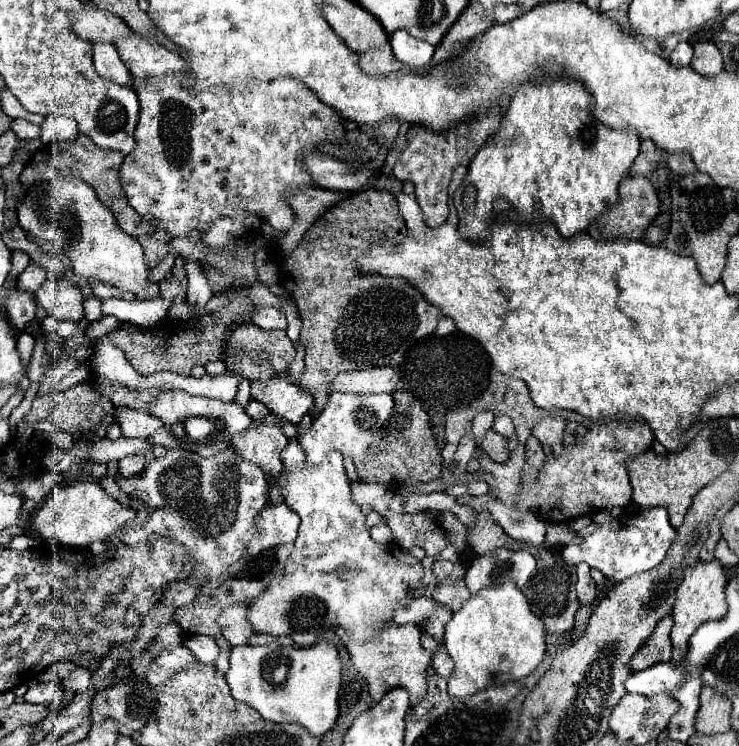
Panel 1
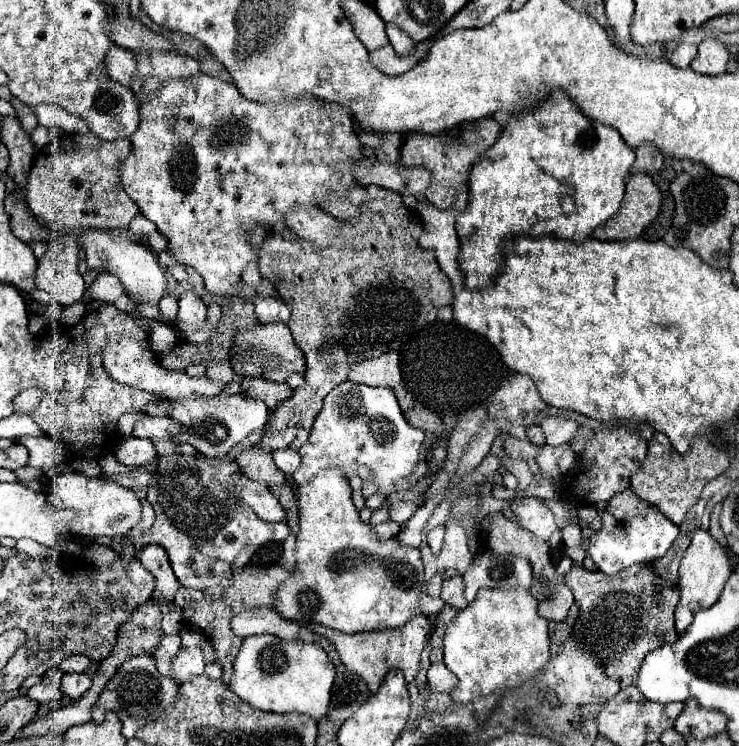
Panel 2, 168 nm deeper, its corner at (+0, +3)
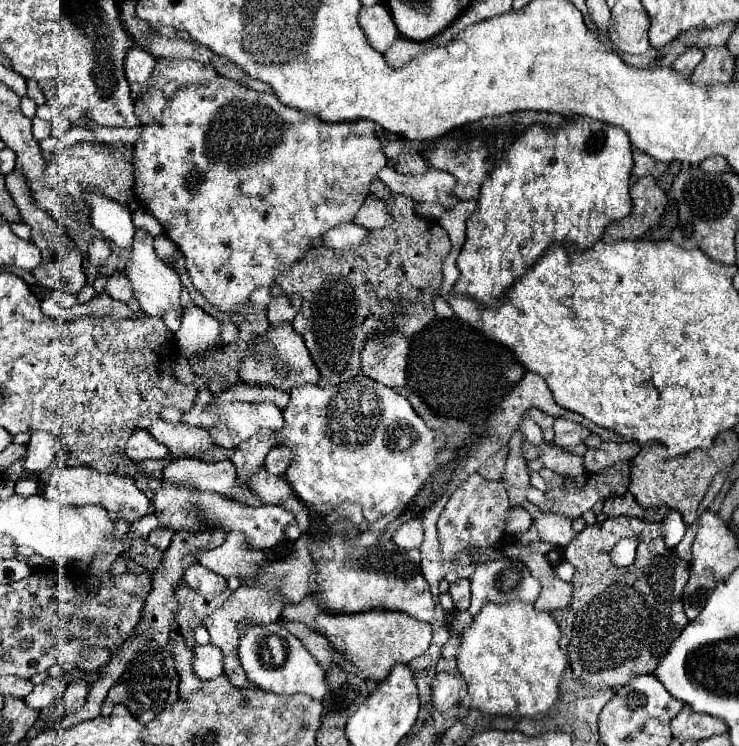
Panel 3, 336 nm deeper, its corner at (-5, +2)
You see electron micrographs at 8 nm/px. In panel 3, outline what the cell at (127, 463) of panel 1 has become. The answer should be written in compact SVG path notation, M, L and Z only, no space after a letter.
M137 429L129 441L127 441L127 457L131 461L143 461L143 459L163 459L169 451L163 443L155 441L145 429Z

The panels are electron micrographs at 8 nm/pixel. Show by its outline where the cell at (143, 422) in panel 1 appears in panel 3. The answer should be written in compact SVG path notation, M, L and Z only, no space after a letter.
M159 421L151 429L151 435L157 437L157 441L167 443L171 447L173 457L189 455L189 457L203 459L207 451L215 445L209 431L205 429L195 429L187 425L167 425L163 421Z

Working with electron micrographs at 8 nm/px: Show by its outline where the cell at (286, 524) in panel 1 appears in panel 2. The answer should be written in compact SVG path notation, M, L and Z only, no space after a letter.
M242 476L238 480L236 490L240 490L240 498L244 504L248 504L256 516L264 522L284 522L286 520L286 512L280 506L278 498L268 490L266 484L248 480L246 476Z

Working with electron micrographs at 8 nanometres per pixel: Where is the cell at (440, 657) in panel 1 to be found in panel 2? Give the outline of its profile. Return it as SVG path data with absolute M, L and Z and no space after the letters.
M434 662L428 668L428 684L432 690L438 692L450 692L456 686L458 678L444 666L444 662Z

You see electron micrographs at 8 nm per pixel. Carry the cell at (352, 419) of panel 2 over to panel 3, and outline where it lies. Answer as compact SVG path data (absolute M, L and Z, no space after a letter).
M363 373L333 387L303 385L291 389L291 401L287 409L283 409L283 417L285 429L277 433L283 441L279 441L277 447L287 447L293 453L285 479L293 487L295 495L319 515L327 515L343 501L351 501L363 507L363 517L369 523L377 521L417 495L427 477L437 469L437 453L445 447L445 435L429 429L401 393L369 379Z

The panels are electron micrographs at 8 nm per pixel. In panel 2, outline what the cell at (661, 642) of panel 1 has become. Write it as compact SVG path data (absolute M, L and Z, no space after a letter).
M650 564L630 566L614 576L572 566L566 574L566 584L570 584L574 600L580 604L574 636L602 658L606 676L618 680L634 678L648 652L678 640L674 630L674 610L680 594L674 586L668 586L656 576Z

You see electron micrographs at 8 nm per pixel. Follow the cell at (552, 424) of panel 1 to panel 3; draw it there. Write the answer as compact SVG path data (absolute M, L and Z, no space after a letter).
M555 419L555 445L567 449L583 443L589 437L589 429L581 427L575 421L569 419Z

